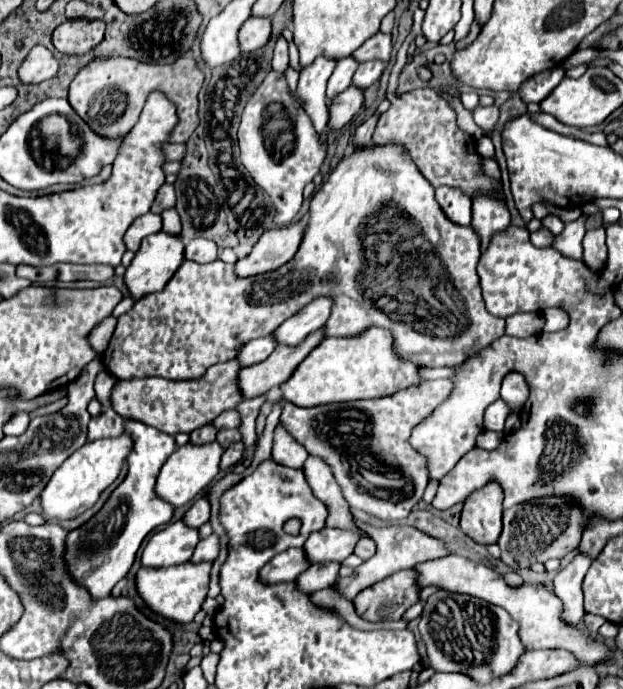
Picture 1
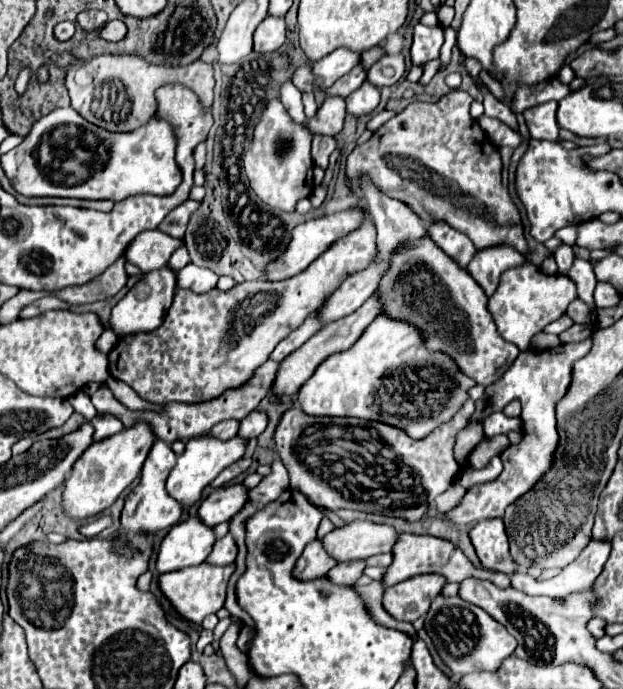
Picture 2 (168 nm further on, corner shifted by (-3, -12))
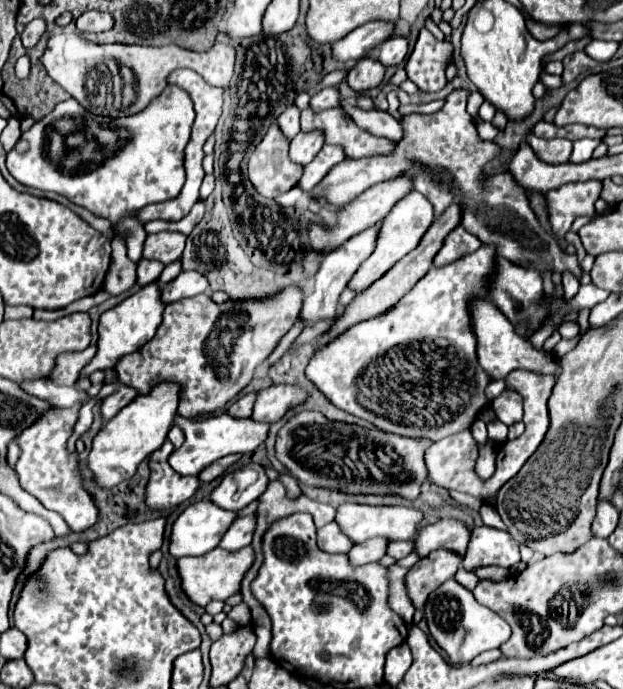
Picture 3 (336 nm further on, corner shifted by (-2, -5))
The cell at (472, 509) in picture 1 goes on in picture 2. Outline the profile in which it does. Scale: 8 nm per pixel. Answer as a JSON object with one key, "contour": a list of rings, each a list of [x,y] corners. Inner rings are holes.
{"contour":[[[500,518],[478,522],[470,530],[472,544],[484,568],[498,570],[504,574],[514,574],[518,564],[510,556],[508,536],[504,532],[504,522]]]}

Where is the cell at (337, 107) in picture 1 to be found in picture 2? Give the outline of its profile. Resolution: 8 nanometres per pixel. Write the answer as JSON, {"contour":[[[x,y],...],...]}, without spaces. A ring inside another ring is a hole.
{"contour":[[[364,80],[362,86],[346,98],[346,110],[354,116],[370,114],[378,106],[378,102],[380,102],[380,90],[368,80]]]}

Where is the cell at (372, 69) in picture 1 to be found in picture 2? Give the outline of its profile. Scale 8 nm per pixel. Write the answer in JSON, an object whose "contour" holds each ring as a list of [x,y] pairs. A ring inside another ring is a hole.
{"contour":[[[384,54],[368,72],[368,80],[382,88],[382,86],[392,86],[404,76],[404,56],[402,54]]]}

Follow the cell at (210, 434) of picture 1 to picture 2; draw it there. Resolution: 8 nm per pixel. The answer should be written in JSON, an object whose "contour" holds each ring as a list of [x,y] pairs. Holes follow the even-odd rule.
{"contour":[[[226,420],[226,422],[218,422],[212,430],[210,430],[210,434],[212,436],[216,436],[216,438],[220,438],[220,440],[228,440],[228,438],[232,438],[232,436],[236,436],[238,434],[238,420]]]}

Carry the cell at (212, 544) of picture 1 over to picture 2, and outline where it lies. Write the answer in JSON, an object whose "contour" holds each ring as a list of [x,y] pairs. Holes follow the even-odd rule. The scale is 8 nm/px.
{"contour":[[[226,534],[224,538],[216,540],[216,544],[212,548],[212,554],[208,556],[208,562],[216,564],[216,566],[226,566],[226,564],[232,564],[236,560],[236,554],[238,554],[236,542],[230,534]]]}

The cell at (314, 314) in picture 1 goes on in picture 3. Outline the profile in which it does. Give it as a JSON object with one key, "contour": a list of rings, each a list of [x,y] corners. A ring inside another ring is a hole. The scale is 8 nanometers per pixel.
{"contour":[[[411,191],[409,195],[405,195],[403,199],[397,201],[397,205],[393,205],[393,209],[387,213],[387,217],[381,221],[379,227],[379,235],[377,235],[377,245],[375,251],[369,255],[369,259],[363,261],[363,265],[355,271],[355,275],[351,277],[351,281],[347,283],[347,287],[355,293],[365,291],[371,283],[375,283],[385,271],[389,271],[401,257],[405,257],[409,251],[413,251],[421,237],[425,235],[425,231],[431,227],[433,223],[433,205],[417,191]]]}

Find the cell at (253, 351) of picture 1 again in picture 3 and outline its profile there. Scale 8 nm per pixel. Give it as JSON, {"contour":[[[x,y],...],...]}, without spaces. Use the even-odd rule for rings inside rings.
{"contour":[[[377,223],[375,227],[369,227],[369,229],[365,229],[365,231],[361,231],[359,235],[351,237],[349,241],[345,241],[345,245],[341,245],[341,247],[337,247],[337,249],[331,249],[331,251],[325,255],[325,259],[323,259],[323,263],[321,263],[317,275],[315,275],[315,289],[313,289],[313,293],[307,295],[305,301],[303,301],[303,309],[301,309],[301,317],[299,317],[299,319],[301,319],[301,323],[303,323],[305,327],[307,327],[307,325],[315,325],[315,323],[321,321],[321,319],[335,317],[335,315],[339,313],[339,295],[341,295],[341,291],[347,287],[347,281],[349,281],[351,275],[357,271],[357,267],[373,253],[379,225],[381,225],[381,223]]]}

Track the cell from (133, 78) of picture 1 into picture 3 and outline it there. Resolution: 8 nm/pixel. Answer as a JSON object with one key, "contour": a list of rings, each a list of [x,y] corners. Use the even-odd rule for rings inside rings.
{"contour":[[[75,33],[53,35],[43,55],[43,65],[49,77],[77,99],[85,109],[101,117],[125,117],[143,111],[165,87],[165,79],[179,67],[189,67],[199,73],[209,85],[225,87],[231,81],[235,49],[231,43],[215,43],[203,53],[187,51],[177,45],[141,47],[141,45],[97,45]]]}

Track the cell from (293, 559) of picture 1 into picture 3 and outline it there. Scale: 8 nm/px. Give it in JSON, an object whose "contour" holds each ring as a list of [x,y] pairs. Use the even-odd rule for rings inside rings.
{"contour":[[[329,523],[317,529],[317,545],[325,553],[347,553],[353,547],[349,537],[345,537],[341,529],[337,529],[337,523]]]}

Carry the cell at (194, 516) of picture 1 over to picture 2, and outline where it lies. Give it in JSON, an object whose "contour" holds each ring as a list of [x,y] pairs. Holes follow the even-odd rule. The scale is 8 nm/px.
{"contour":[[[244,484],[218,488],[206,500],[202,500],[198,516],[204,520],[204,524],[216,526],[238,514],[240,508],[246,504],[246,500],[248,500],[248,488]]]}

